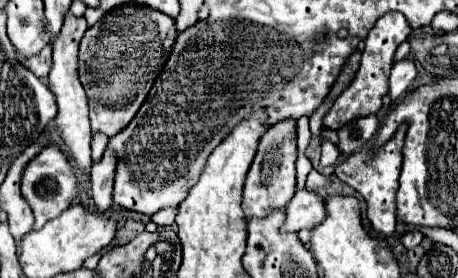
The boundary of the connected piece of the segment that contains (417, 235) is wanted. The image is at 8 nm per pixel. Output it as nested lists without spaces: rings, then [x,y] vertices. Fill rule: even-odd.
[[[409,231],[409,233],[405,233],[405,235],[399,237],[399,241],[401,241],[407,249],[417,247],[417,245],[421,243],[421,239],[423,239],[423,233],[421,233],[421,231]]]

